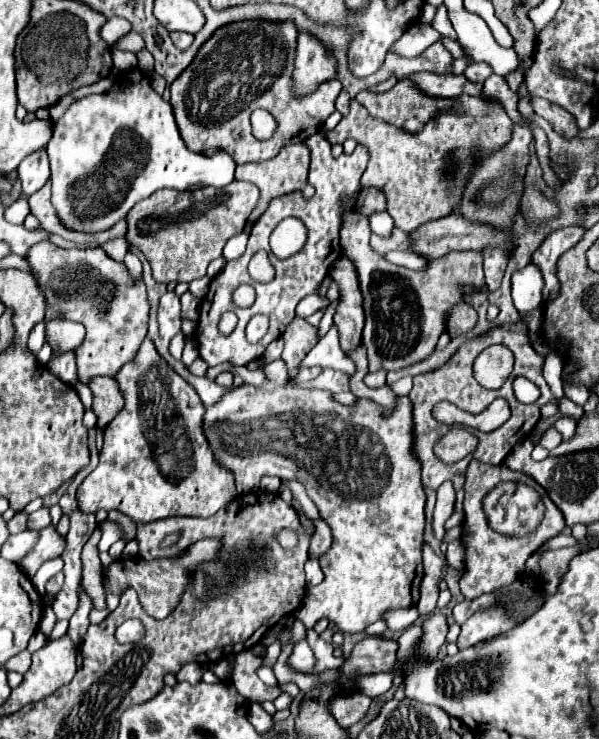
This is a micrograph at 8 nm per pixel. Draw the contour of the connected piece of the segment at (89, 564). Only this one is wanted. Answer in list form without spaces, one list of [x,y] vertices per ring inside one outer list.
[[[97,527],[83,547],[81,554],[83,565],[82,584],[96,609],[106,608],[105,590],[102,586],[102,564],[97,548],[100,538],[101,530]]]

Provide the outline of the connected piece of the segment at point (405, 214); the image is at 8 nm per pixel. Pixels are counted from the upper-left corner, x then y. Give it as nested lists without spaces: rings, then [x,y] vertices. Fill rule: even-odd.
[[[458,96],[454,98],[452,108],[426,122],[420,132],[408,132],[372,118],[364,106],[352,98],[350,114],[344,116],[336,128],[320,132],[330,144],[344,144],[344,140],[352,138],[368,148],[370,160],[360,181],[362,189],[376,186],[384,190],[388,198],[388,212],[392,214],[396,228],[412,232],[428,220],[450,214],[460,200],[466,178],[472,174],[472,164],[478,161],[474,148],[486,154],[498,149],[500,144],[506,144],[512,134],[512,120],[502,106],[488,106],[488,102],[474,96]],[[452,160],[460,162],[460,170],[452,172],[448,169]],[[452,186],[458,190],[452,190]]]

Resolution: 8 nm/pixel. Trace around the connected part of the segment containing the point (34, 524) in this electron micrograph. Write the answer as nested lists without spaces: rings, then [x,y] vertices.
[[[42,507],[31,513],[28,518],[27,530],[41,530],[51,524],[50,508]]]

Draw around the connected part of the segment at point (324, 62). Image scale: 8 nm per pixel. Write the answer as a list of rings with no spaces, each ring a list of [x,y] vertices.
[[[302,32],[296,50],[296,70],[294,70],[294,90],[304,96],[310,94],[320,82],[336,78],[338,60],[334,50],[324,46],[312,32]]]

